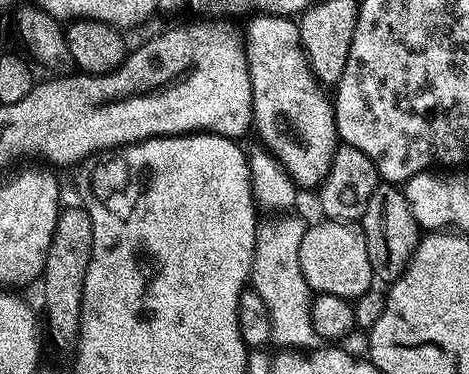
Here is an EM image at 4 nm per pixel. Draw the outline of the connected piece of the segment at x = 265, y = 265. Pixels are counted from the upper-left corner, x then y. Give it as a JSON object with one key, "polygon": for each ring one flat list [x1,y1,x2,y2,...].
{"polygon":[[276,215,280,216,274,216,271,220,263,219,259,223,258,232,255,234,249,283,268,308,271,341,288,350,293,346,309,345,306,343,314,336,312,326,307,322,307,313,310,311,310,300,307,297,311,295,311,290,308,282,304,282,304,274,300,270,300,242,308,224,298,216]]}

